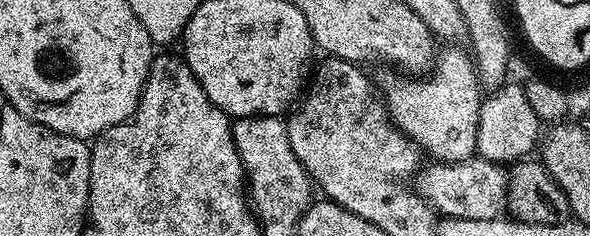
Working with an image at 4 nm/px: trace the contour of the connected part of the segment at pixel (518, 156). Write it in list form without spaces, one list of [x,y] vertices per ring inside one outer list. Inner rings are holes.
[[[506,83],[483,100],[478,112],[478,125],[472,134],[477,156],[499,163],[513,163],[529,158],[533,154],[530,152],[533,149],[535,152],[540,141],[538,128],[540,122],[536,111],[532,111],[532,103],[528,103],[525,88],[521,84]]]

